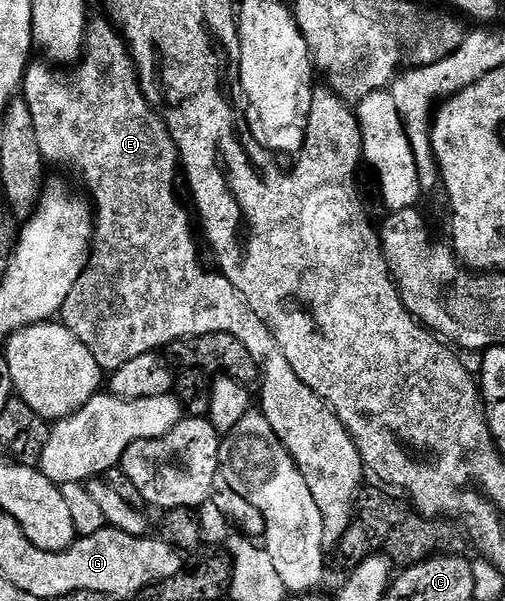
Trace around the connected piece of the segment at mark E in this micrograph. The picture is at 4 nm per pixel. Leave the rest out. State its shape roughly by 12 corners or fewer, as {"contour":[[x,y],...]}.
{"contour":[[120,29],[23,97],[95,211],[60,321],[105,372],[235,336],[326,543],[362,489],[336,412],[201,267],[177,145]]}

